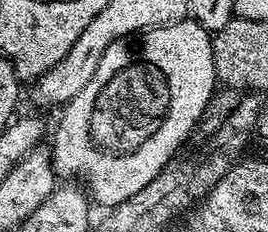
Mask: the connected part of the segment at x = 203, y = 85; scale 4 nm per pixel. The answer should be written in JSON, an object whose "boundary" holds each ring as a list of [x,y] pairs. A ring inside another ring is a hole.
{"boundary":[[[195,20],[151,26],[143,31],[142,37],[114,40],[102,52],[102,60],[98,60],[98,68],[94,68],[86,88],[63,107],[64,115],[52,142],[50,138],[52,169],[64,180],[75,179],[72,177],[77,174],[91,201],[101,206],[117,205],[140,194],[191,136],[217,89],[212,34]]]}

